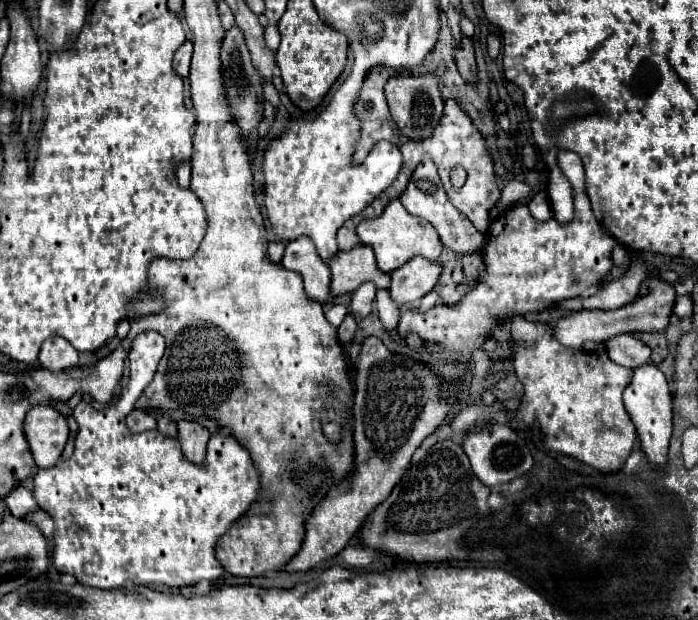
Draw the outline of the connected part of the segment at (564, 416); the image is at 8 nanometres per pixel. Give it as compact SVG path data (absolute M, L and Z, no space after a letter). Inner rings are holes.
M520 316L512 318L512 338L518 344L516 356L512 360L514 372L526 390L522 406L516 412L516 418L524 424L532 424L534 420L538 420L540 432L544 436L544 446L548 450L574 456L604 474L620 472L636 444L636 428L628 418L622 402L622 392L632 380L632 370L612 362L606 354L603 343L596 343L594 350L587 351L582 351L580 348L564 348L552 338L552 328L548 324L526 322Z

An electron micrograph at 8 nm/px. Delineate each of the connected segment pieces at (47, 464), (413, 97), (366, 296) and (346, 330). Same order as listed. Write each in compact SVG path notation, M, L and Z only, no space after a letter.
M34 406L24 418L24 436L38 468L52 468L68 440L68 424L52 406Z
M396 74L386 82L384 94L386 94L388 106L390 106L392 118L396 120L396 124L404 136L426 138L438 126L440 116L442 116L442 108L444 108L444 100L440 96L436 76L432 76L432 74L426 74L426 76Z
M364 282L350 298L350 314L356 318L364 318L372 312L372 302L376 298L376 286L372 282Z
M346 316L344 322L338 328L338 338L342 342L352 342L354 340L354 332L356 332L356 320L352 316Z

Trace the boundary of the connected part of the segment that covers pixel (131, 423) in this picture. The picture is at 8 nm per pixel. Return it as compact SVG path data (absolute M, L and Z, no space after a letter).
M132 410L126 418L128 428L132 432L146 432L146 430L154 430L156 428L156 418L144 410Z

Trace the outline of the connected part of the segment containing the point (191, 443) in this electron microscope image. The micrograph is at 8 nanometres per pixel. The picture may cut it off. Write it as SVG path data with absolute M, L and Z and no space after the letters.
M180 420L178 422L178 438L182 444L184 456L192 464L202 464L204 456L206 456L206 442L210 438L210 432L198 422Z

